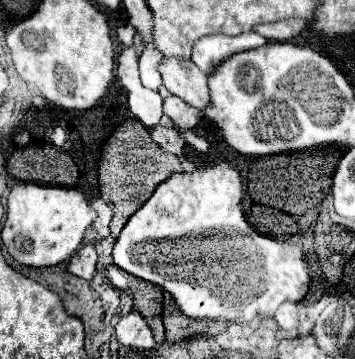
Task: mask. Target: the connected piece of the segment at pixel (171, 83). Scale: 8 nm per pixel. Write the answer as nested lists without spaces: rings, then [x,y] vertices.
[[[168,56],[160,62],[158,70],[162,74],[162,84],[170,94],[182,98],[198,110],[204,110],[210,104],[206,74],[198,70],[192,60]]]

